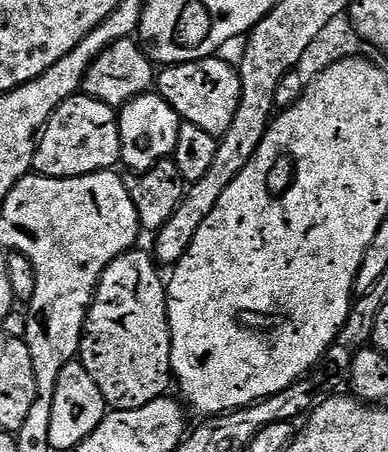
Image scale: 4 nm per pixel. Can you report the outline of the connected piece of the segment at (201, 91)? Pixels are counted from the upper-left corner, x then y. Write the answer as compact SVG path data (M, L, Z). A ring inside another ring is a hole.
M221 58L195 60L185 64L167 65L157 75L154 84L158 94L175 111L186 124L199 126L206 134L221 137L230 130L234 114L240 101L240 74Z

